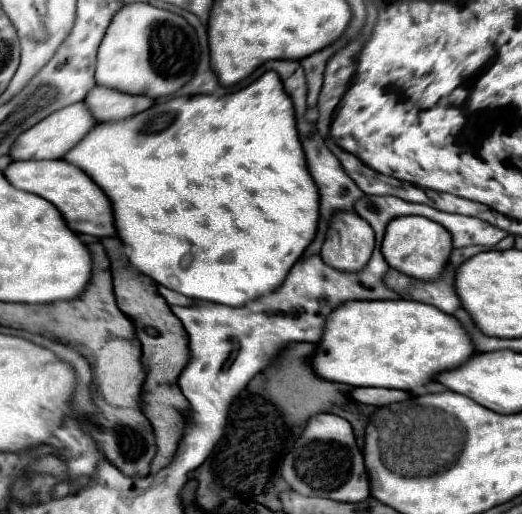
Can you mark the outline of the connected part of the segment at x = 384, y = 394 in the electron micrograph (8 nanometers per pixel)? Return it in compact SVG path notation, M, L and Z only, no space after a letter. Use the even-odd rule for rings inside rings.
M353 388L351 396L357 402L371 404L371 406L389 406L393 402L401 402L401 400L409 398L407 392L389 390L389 388Z

